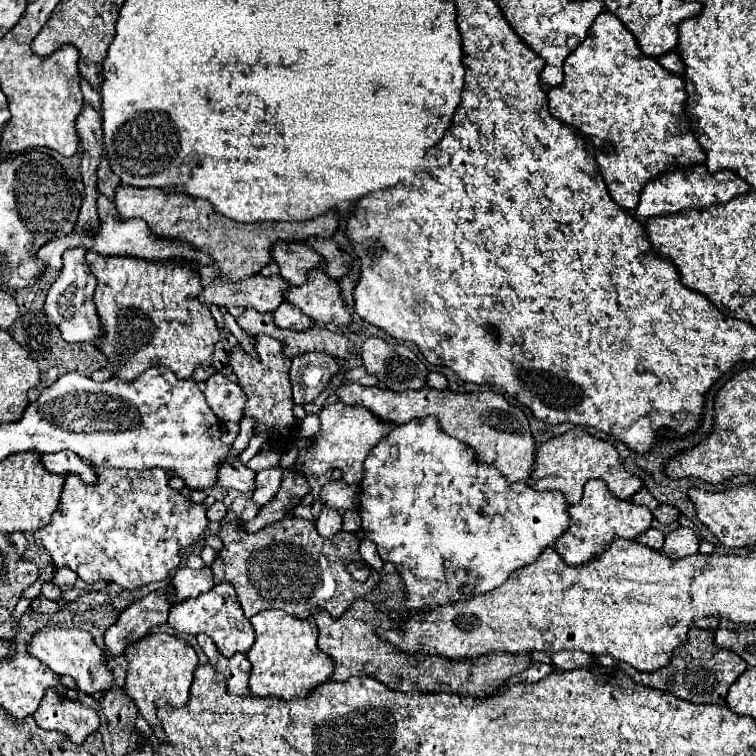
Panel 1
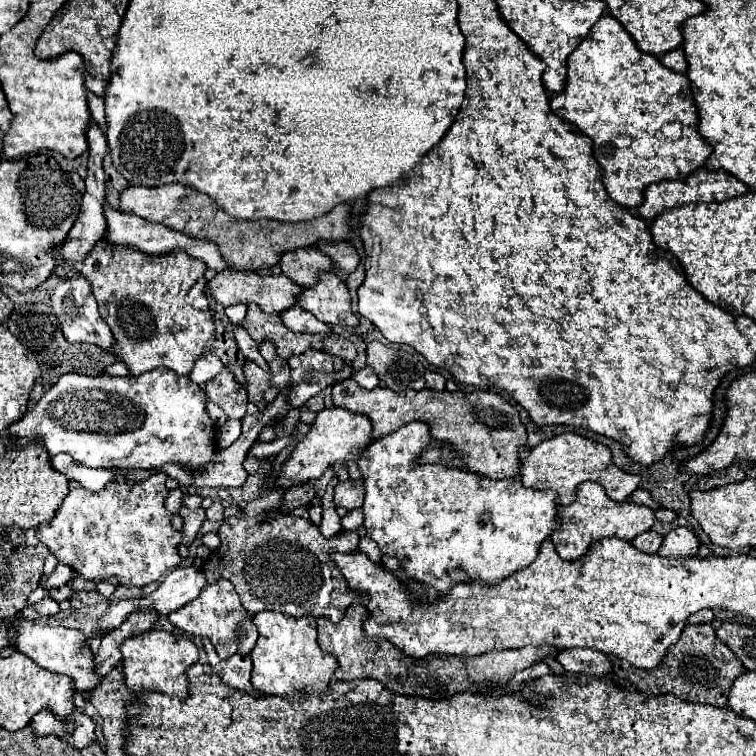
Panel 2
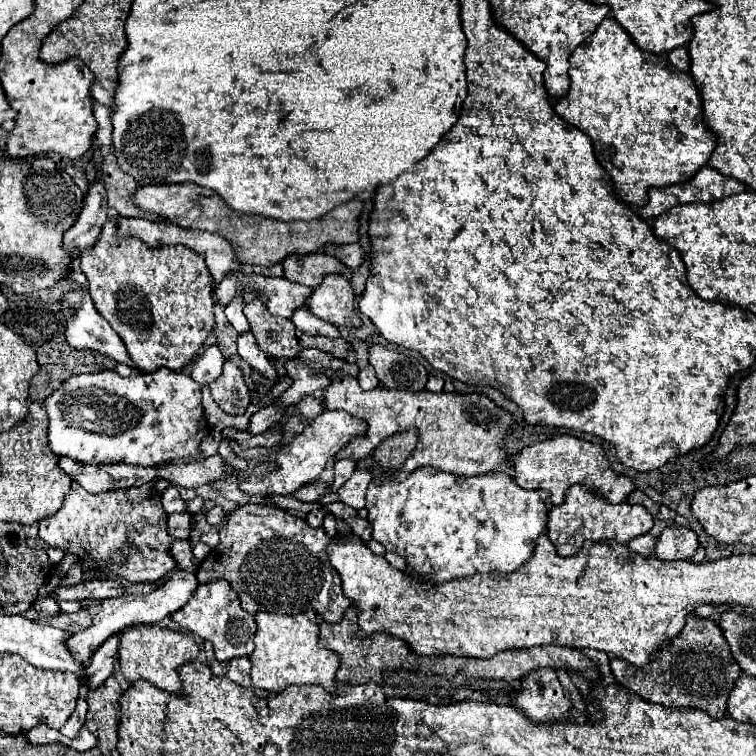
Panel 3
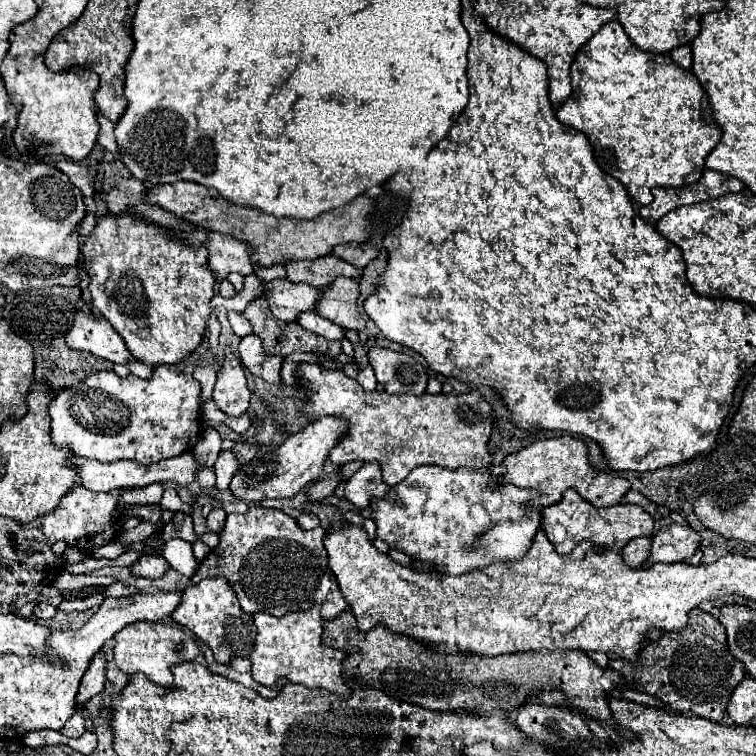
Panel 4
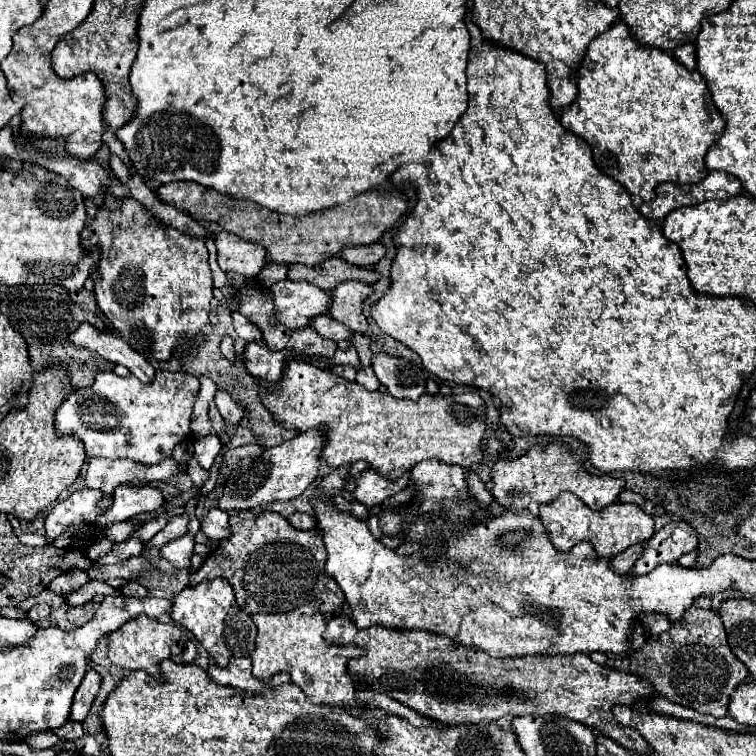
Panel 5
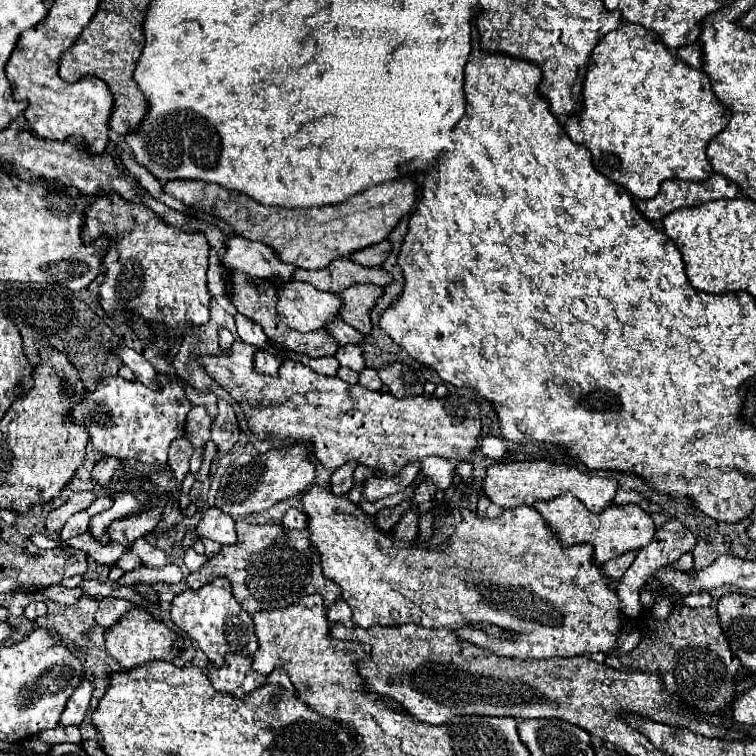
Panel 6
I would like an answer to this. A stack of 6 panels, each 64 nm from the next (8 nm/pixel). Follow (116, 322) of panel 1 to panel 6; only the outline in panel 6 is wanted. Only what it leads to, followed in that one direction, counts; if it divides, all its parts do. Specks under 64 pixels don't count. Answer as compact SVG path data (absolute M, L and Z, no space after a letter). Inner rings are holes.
M98 192L94 196L94 202L84 212L82 222L82 240L88 238L100 238L102 234L110 236L110 250L104 256L104 282L100 284L100 304L102 308L112 314L116 310L132 310L136 314L142 314L148 322L162 322L166 328L174 330L178 324L206 324L208 322L208 282L206 282L206 270L208 270L208 242L204 236L198 236L198 232L182 232L172 228L170 224L162 222L148 206L142 202L134 204L124 200L118 192Z

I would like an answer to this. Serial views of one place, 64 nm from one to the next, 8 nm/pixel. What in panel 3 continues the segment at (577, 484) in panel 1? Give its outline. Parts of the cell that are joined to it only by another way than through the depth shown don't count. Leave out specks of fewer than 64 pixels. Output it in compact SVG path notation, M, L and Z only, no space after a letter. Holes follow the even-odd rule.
M570 434L554 436L544 442L526 446L518 454L514 454L510 460L514 468L514 482L526 490L542 488L544 492L548 492L546 504L564 502L564 494L572 484L582 484L590 492L602 494L610 504L624 502L626 496L634 490L634 482L628 476L618 476L614 470L610 470L602 446L586 442Z

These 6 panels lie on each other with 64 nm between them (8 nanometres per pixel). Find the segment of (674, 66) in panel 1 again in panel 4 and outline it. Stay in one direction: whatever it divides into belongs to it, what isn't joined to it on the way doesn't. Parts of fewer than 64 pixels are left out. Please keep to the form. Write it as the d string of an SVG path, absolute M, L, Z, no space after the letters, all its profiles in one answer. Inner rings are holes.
M678 46L670 52L670 58L684 70L692 70L692 48L690 46Z

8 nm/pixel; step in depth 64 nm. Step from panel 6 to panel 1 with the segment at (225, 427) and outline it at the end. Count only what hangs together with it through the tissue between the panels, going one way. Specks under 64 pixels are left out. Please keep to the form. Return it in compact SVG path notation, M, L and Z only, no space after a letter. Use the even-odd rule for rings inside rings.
M216 372L206 380L206 400L220 420L240 420L244 416L246 396L242 388Z

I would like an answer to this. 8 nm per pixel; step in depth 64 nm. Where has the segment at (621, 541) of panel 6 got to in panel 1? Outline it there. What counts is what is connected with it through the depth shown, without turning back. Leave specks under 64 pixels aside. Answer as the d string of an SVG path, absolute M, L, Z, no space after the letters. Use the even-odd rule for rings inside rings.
M588 480L584 486L582 500L568 508L570 514L570 526L564 534L560 534L554 542L554 550L560 554L560 558L566 564L586 564L592 560L598 552L608 546L612 538L626 538L634 540L638 534L646 532L652 524L652 514L646 510L646 506L636 506L632 502L618 500L610 494L608 486L602 480Z

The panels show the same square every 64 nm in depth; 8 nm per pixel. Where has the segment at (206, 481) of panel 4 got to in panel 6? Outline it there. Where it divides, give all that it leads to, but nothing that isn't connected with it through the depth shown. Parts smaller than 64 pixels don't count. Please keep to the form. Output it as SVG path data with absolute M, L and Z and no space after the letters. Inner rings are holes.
M192 408L186 418L186 438L190 440L194 454L190 458L190 472L196 474L204 460L204 446L210 440L210 424L212 418L208 416L206 408Z

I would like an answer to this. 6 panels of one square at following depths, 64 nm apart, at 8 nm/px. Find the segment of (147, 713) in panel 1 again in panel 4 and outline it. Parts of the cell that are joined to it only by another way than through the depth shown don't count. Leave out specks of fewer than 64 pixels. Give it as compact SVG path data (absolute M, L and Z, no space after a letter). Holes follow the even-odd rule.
M134 622L130 626L124 626L116 636L114 636L116 644L114 644L114 662L116 666L126 672L126 674L136 674L142 672L146 674L152 682L158 682L160 686L170 686L172 684L172 672L170 672L170 664L174 662L190 662L194 660L200 650L198 644L194 642L194 638L176 628L176 626L168 626L162 622Z

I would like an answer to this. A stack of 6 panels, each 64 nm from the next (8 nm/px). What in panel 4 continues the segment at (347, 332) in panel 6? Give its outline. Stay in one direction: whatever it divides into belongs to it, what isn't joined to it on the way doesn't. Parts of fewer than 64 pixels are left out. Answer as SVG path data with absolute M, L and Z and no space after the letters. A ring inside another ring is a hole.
M316 312L300 314L298 324L300 324L302 328L306 328L306 330L310 330L310 332L318 334L318 336L328 338L328 340L342 340L342 338L344 338L344 334L346 334L346 330L344 330L344 328L340 328L338 324L334 324L334 322L326 320L326 318L322 318L322 316L318 316Z

